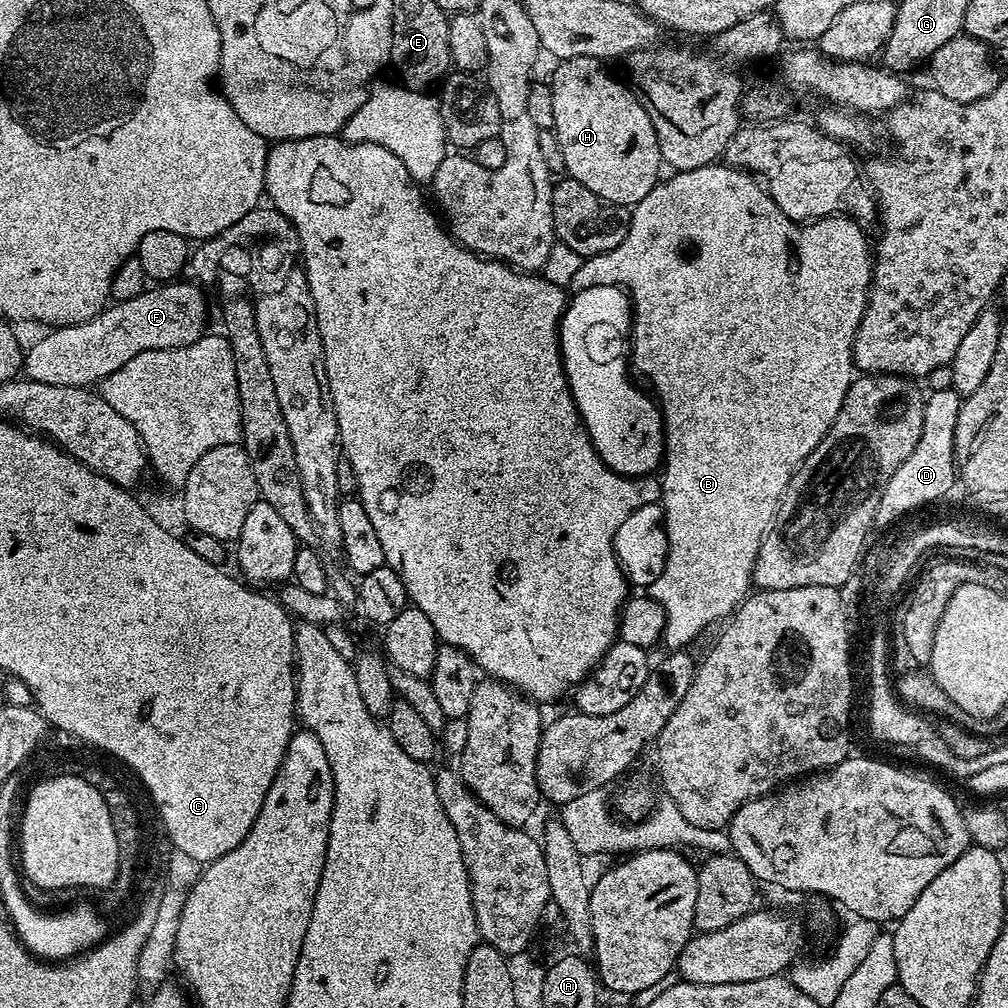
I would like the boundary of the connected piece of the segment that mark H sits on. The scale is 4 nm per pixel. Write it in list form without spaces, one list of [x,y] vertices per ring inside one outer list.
[[[592,56],[561,60],[555,65],[550,83],[554,94],[554,126],[558,146],[562,146],[562,162],[564,172],[571,179],[582,182],[586,190],[598,194],[611,204],[635,206],[654,190],[661,179],[662,161],[660,143],[654,130],[654,122],[650,122],[650,114],[646,114],[644,101],[623,79],[615,80],[607,72],[605,61],[595,60]]]

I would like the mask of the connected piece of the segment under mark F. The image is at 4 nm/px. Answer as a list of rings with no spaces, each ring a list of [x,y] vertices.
[[[164,282],[139,292],[134,298],[109,303],[92,320],[53,327],[24,354],[23,375],[54,386],[83,388],[104,380],[146,350],[185,348],[205,335],[205,289],[197,283]]]

